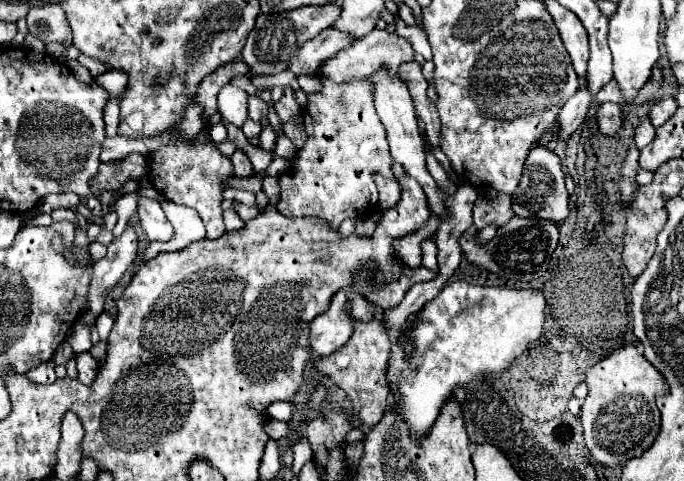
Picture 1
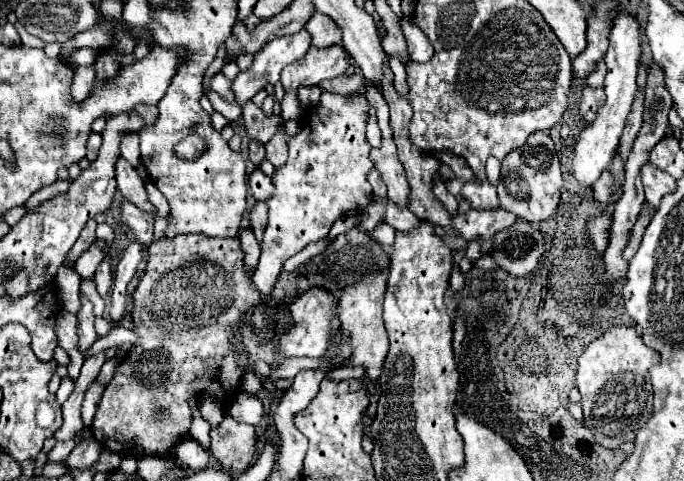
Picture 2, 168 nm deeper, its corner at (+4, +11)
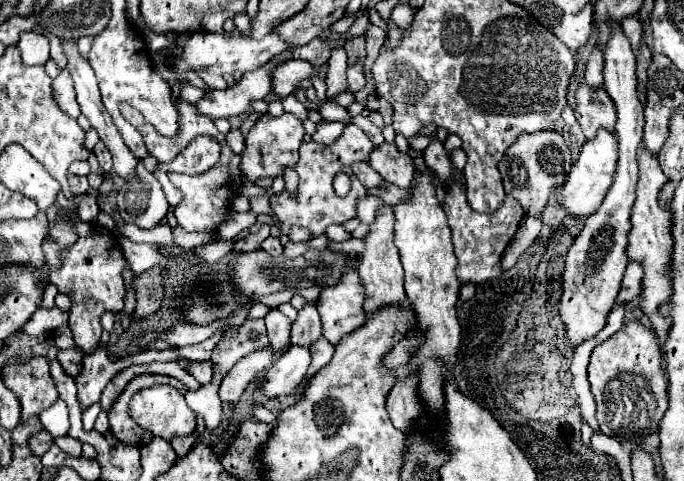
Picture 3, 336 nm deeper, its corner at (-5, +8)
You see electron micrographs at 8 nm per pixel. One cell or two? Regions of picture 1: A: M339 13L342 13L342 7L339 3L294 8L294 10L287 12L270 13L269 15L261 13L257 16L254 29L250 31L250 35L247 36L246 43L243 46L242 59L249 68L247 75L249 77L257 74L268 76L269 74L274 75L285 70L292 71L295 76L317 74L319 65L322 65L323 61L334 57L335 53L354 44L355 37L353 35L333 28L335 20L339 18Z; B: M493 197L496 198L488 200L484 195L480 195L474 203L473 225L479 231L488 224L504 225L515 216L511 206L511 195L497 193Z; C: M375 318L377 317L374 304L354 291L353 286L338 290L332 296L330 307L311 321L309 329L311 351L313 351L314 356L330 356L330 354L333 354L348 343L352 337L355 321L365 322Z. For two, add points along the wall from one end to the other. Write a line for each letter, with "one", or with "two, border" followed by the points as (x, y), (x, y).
A: two, border (332, 27), (326, 27), (305, 42), (289, 60), (288, 69)
B: one
C: one

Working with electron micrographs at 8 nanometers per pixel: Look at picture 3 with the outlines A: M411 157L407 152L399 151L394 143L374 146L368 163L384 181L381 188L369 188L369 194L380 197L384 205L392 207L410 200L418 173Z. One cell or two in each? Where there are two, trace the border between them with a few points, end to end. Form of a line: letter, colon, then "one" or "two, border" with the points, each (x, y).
A: two, border (384, 181), (386, 180), (401, 188), (411, 188)

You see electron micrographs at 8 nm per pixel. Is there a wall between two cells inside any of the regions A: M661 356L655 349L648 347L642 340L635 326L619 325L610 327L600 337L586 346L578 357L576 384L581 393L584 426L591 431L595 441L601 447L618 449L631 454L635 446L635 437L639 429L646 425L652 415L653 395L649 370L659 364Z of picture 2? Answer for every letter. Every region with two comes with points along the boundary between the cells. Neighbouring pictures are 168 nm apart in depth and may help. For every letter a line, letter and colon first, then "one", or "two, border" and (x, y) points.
A: one

